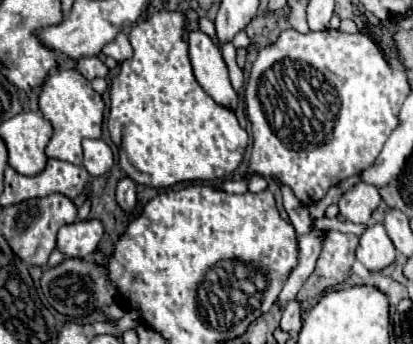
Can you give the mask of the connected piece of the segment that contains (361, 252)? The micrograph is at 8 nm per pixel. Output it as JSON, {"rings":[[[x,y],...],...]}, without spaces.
{"rings":[[[372,224],[368,230],[360,236],[356,258],[368,268],[368,270],[384,270],[396,260],[396,248],[392,240],[388,238],[382,224]]]}

